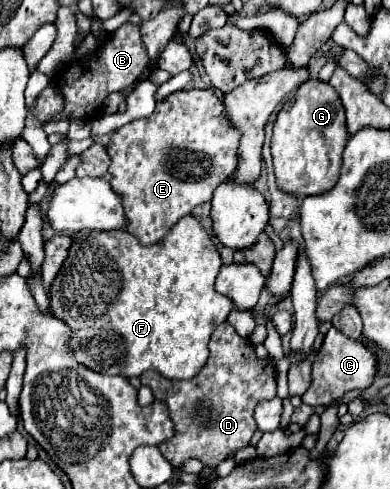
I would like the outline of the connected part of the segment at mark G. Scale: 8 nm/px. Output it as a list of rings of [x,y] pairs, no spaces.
[[[308,79],[296,89],[274,121],[272,135],[272,159],[276,185],[284,193],[296,197],[308,197],[328,191],[342,167],[342,151],[348,141],[344,107],[330,83]]]

